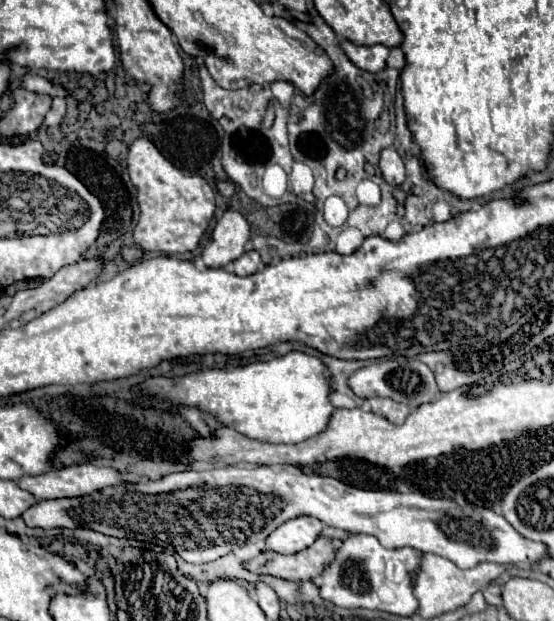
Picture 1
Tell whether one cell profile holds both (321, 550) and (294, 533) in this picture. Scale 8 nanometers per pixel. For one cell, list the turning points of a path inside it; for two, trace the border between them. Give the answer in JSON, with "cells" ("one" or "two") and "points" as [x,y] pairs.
{"cells":"two","points":[[268,550],[284,555],[298,554],[312,546],[317,541],[317,538],[324,533]]}

